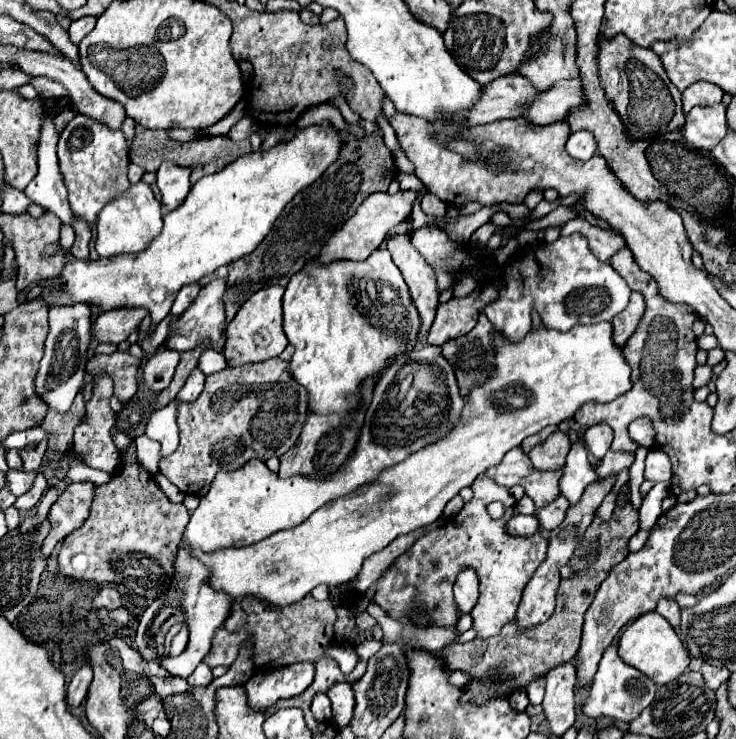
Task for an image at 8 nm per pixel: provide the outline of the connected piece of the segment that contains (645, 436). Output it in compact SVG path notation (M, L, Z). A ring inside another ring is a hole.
M640 417L640 419L632 421L632 423L630 423L630 437L632 437L638 445L644 445L648 439L656 439L652 421L648 421L646 417Z

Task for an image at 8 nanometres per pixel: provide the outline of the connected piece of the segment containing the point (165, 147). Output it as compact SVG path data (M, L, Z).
M136 125L135 137L129 151L129 159L131 162L140 167L144 167L146 171L158 171L162 161L176 161L184 167L194 169L194 181L198 181L200 177L208 175L208 173L216 173L220 169L224 169L228 163L236 161L242 155L248 155L250 149L250 141L230 141L228 137L204 137L204 139L193 139L187 142L178 142L172 140L165 130L150 130Z

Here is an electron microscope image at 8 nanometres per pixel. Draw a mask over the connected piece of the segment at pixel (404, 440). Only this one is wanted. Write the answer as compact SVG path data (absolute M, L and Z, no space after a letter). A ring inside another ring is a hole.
M424 345L414 349L412 353L396 359L392 367L388 367L388 371L382 375L380 383L376 383L374 399L366 411L366 421L360 431L356 449L344 467L340 467L340 471L324 481L302 475L280 479L258 459L248 461L236 471L220 471L214 477L210 491L200 499L200 505L192 513L184 537L192 549L210 553L226 547L246 547L262 541L264 537L270 537L276 531L296 527L306 521L318 507L358 489L364 483L374 481L384 467L392 467L404 461L412 451L418 451L420 447L444 437L452 427L460 423L462 407L464 401L458 393L454 369L442 357L440 347ZM412 361L418 363L412 381L418 397L412 401L412 405L408 405L410 401L404 399L402 391L406 389L406 363Z

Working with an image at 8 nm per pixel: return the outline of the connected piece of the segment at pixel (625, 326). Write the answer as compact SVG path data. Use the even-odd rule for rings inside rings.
M632 293L628 307L626 307L616 319L612 319L612 327L614 327L612 341L614 341L618 347L622 347L622 345L628 341L628 337L630 337L630 335L634 333L634 329L638 327L642 315L644 315L644 299L642 299L642 295Z

